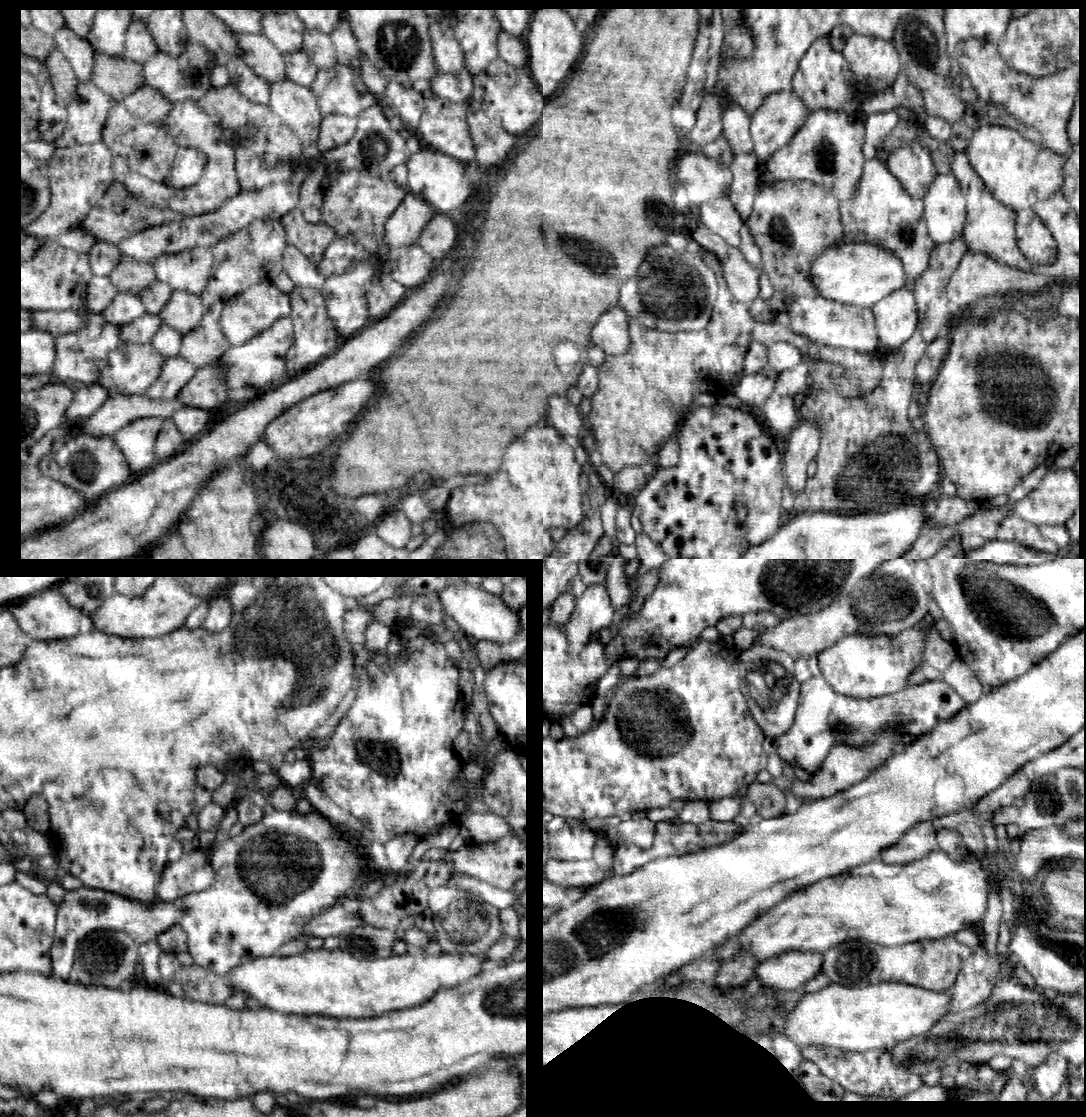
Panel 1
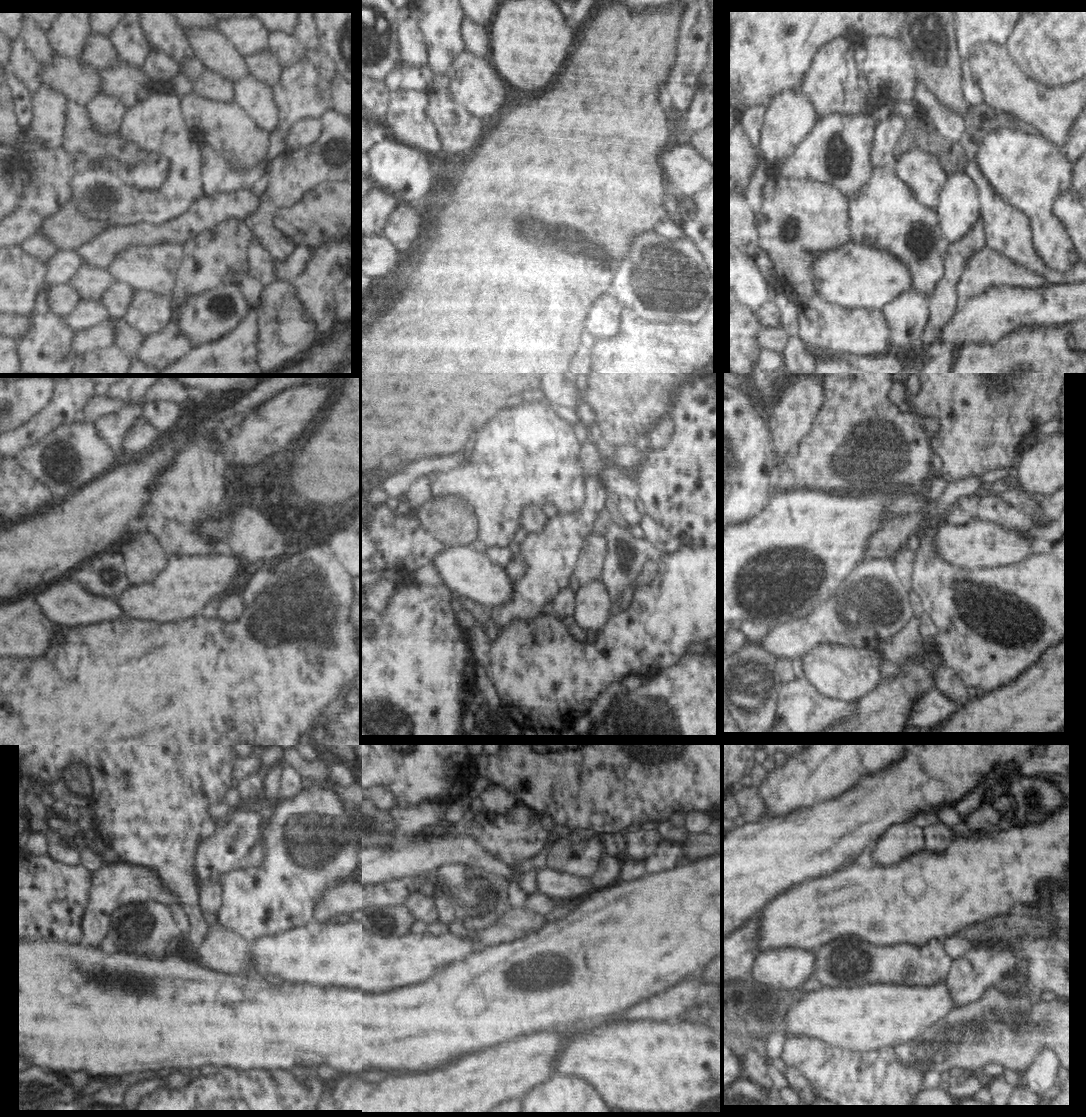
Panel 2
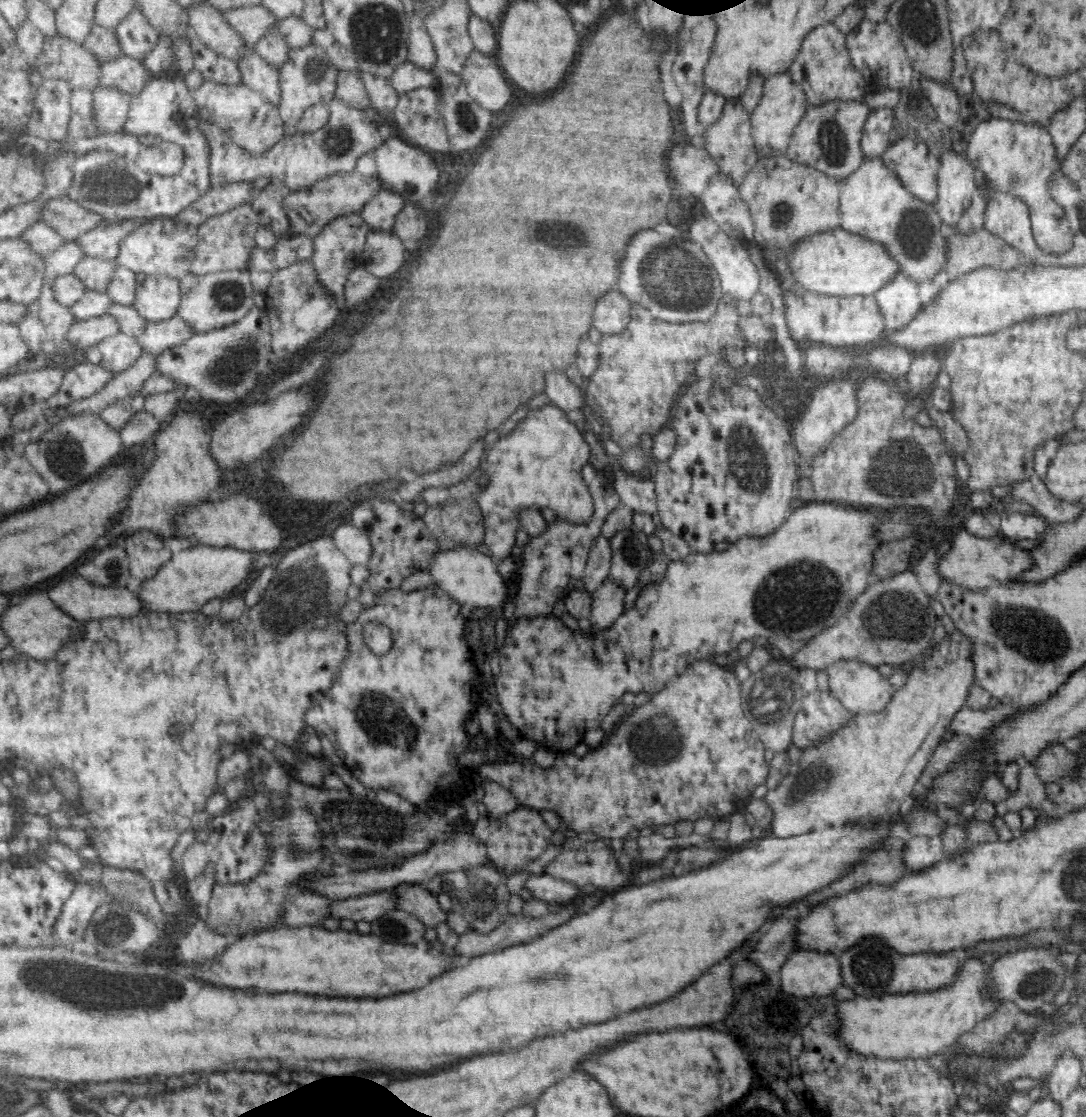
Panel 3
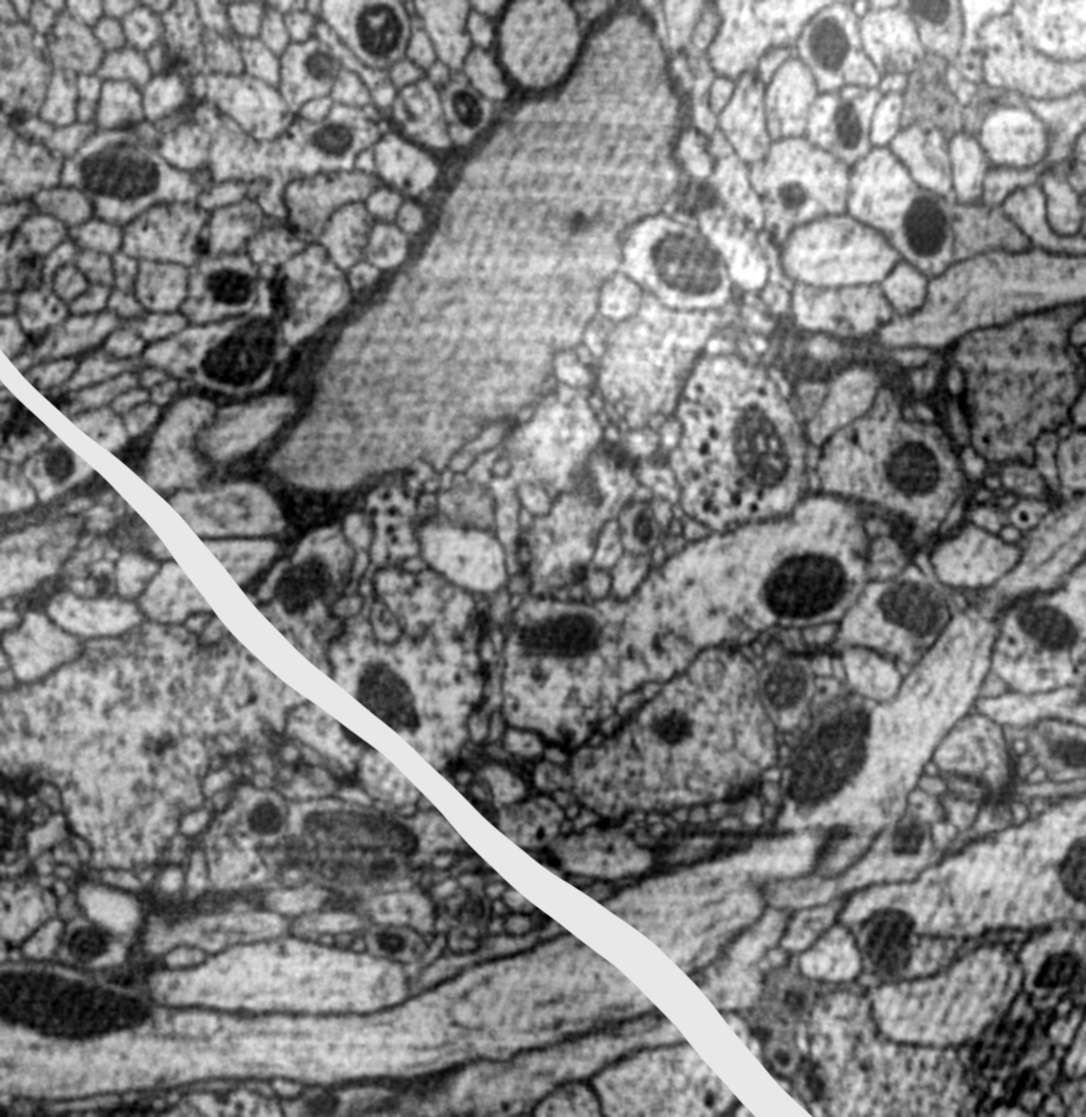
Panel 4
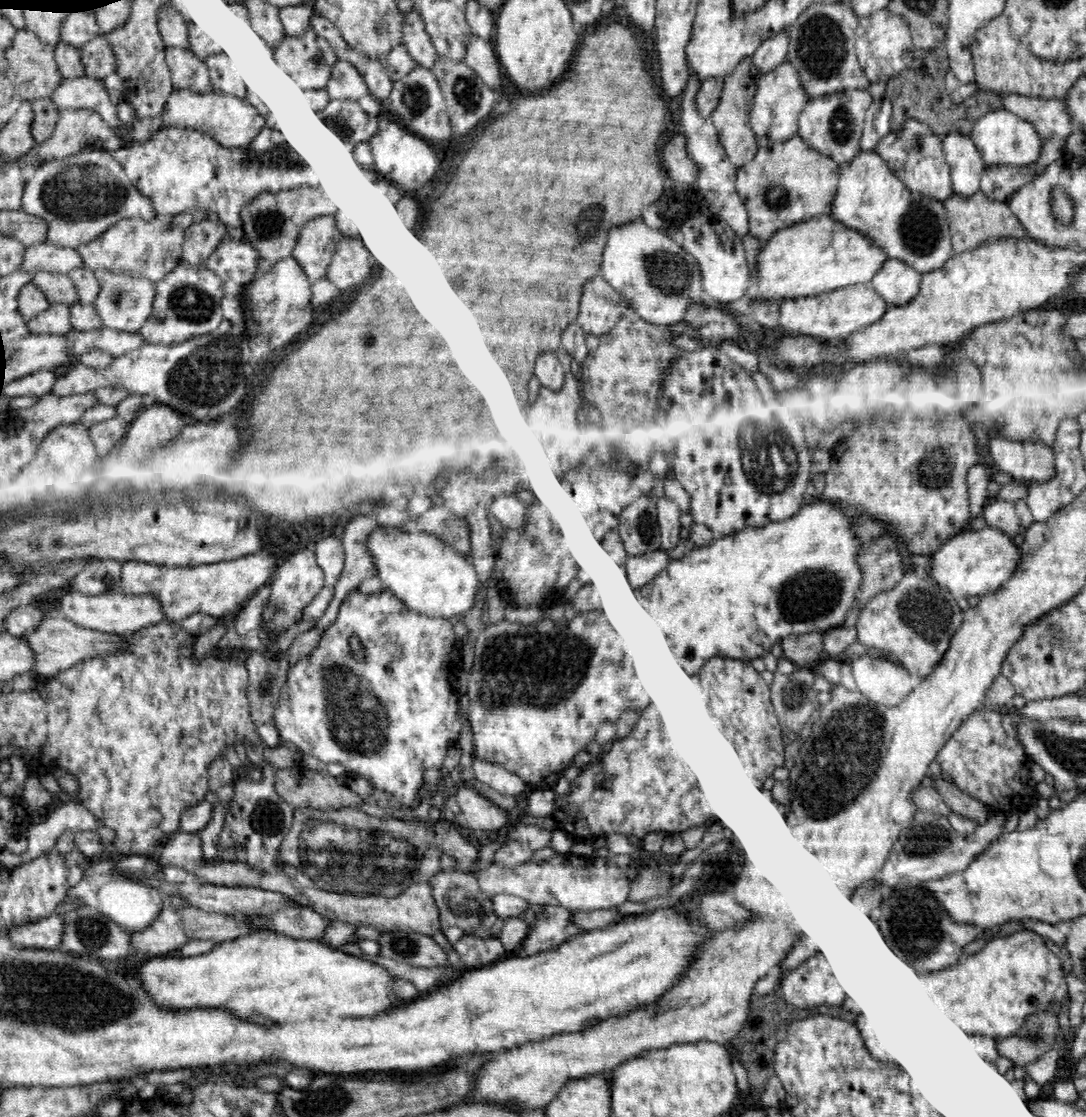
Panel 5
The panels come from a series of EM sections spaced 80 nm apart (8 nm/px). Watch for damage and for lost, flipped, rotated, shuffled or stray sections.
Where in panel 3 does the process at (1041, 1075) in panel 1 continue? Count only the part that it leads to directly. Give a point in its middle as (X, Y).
(1065, 1079)

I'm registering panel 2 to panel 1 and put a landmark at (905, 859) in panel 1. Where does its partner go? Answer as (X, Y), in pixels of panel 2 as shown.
(890, 862)

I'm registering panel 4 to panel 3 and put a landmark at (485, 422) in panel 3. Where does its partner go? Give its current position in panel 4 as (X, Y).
(498, 408)

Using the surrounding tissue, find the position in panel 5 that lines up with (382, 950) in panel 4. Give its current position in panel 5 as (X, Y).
(385, 951)

